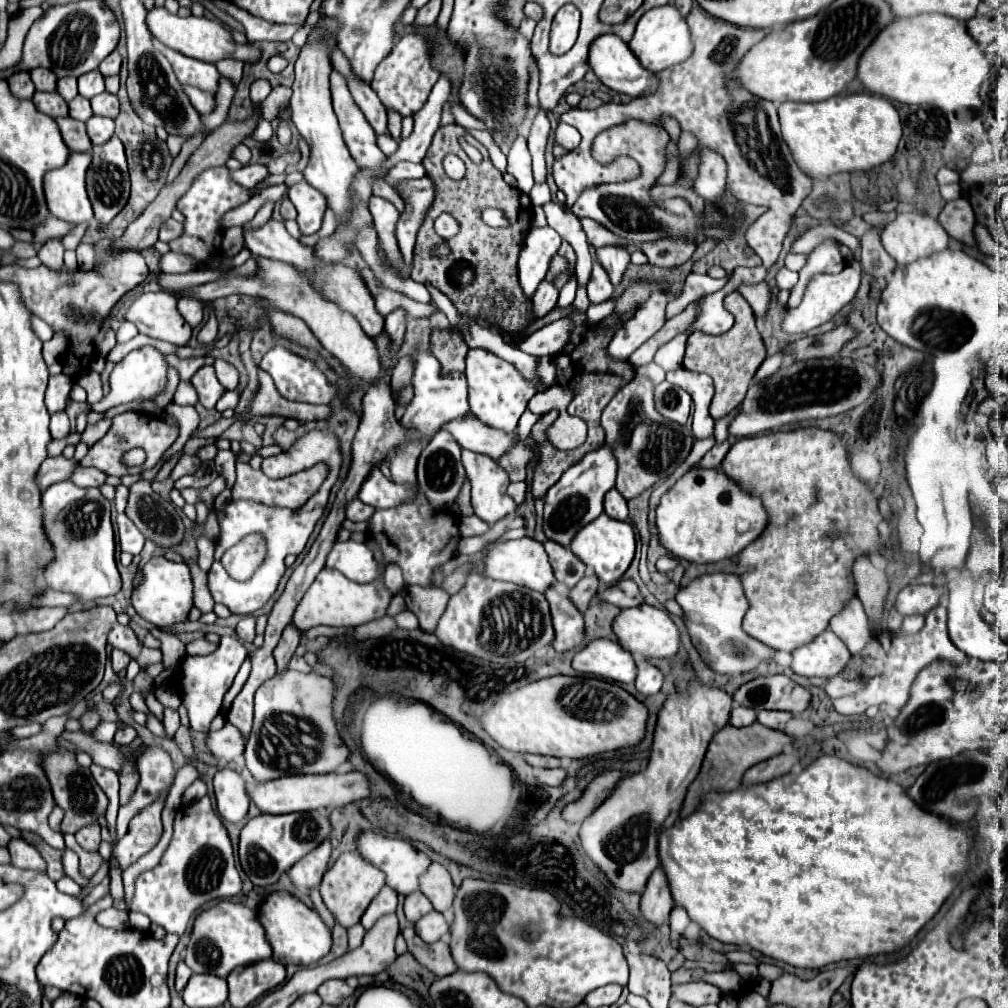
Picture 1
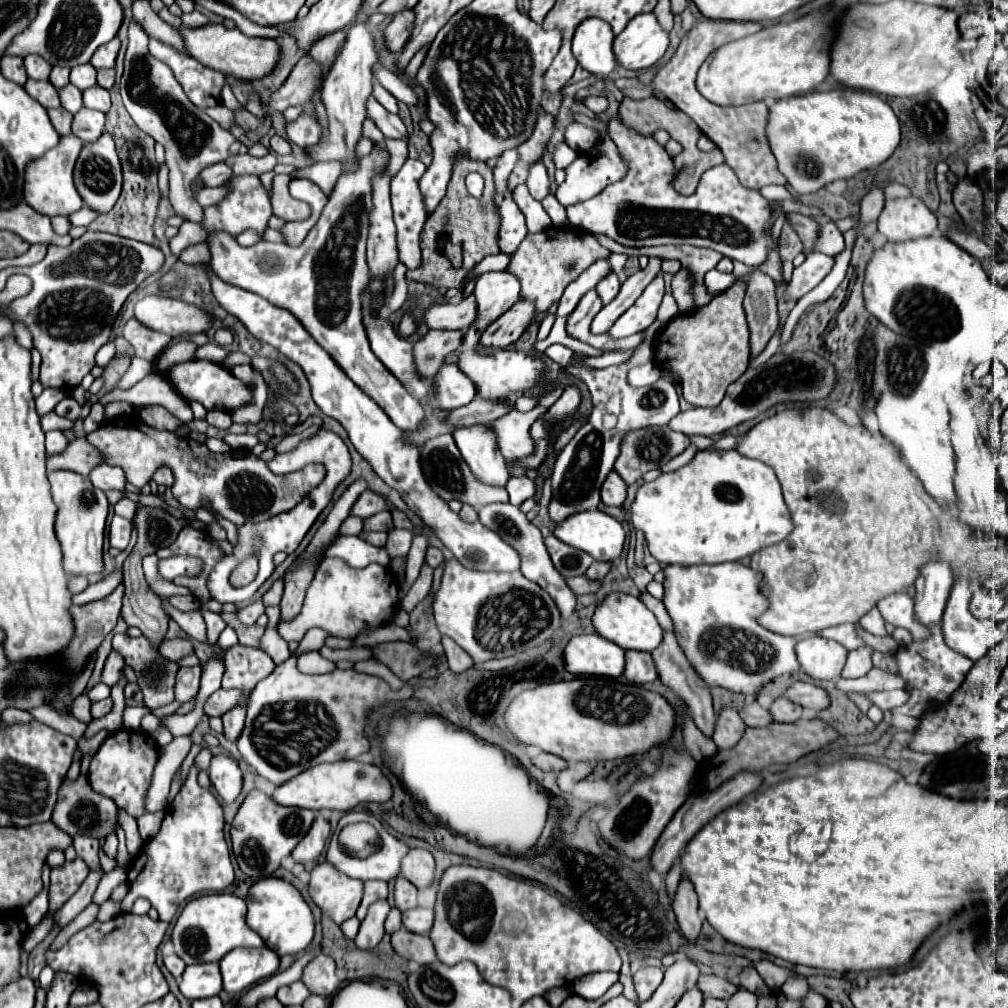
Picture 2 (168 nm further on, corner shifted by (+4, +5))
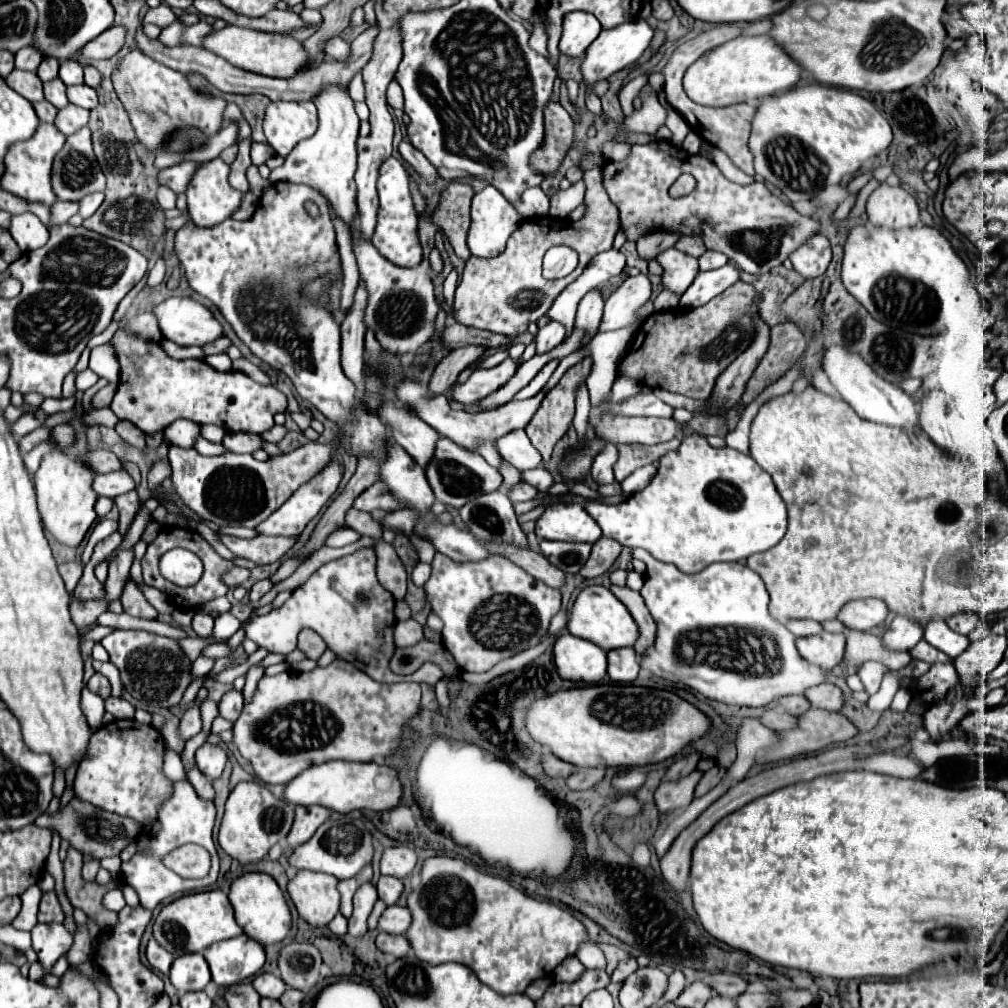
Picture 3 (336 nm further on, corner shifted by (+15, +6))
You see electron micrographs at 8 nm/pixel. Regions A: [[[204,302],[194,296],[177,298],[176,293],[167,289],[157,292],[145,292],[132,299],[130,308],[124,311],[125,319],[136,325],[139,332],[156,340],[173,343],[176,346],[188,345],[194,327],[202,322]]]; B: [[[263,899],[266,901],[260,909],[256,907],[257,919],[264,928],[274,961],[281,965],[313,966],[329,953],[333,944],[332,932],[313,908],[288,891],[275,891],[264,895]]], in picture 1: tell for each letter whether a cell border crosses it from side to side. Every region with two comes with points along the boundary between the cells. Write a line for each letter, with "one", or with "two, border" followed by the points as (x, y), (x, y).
A: two, border (177, 298), (176, 308), (178, 312), (193, 327)
B: one

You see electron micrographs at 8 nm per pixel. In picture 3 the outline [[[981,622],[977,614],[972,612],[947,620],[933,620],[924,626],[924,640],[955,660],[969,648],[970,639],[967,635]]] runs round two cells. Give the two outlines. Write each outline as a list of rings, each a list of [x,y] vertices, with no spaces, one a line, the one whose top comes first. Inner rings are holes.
[[[972,612],[960,614],[946,620],[952,631],[965,636],[969,635],[981,622],[982,620],[978,618],[977,614]]]
[[[933,620],[924,626],[924,640],[953,660],[961,656],[961,653],[965,652],[970,644],[970,639],[952,631],[946,620]]]

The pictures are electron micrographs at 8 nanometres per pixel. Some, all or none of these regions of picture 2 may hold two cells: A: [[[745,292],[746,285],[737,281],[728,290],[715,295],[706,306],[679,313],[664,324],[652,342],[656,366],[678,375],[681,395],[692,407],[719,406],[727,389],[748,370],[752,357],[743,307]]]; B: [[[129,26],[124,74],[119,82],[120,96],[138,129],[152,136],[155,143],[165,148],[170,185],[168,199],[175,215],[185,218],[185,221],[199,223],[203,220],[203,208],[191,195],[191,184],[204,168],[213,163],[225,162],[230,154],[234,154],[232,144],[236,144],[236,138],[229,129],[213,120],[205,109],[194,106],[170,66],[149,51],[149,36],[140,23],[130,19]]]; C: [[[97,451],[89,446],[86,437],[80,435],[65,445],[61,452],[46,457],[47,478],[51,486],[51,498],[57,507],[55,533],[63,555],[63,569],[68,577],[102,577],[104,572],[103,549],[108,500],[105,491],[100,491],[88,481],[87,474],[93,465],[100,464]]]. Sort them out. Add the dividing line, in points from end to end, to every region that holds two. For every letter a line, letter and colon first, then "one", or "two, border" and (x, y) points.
A: one
B: one
C: two, border (47, 471), (63, 469), (76, 471), (86, 476)

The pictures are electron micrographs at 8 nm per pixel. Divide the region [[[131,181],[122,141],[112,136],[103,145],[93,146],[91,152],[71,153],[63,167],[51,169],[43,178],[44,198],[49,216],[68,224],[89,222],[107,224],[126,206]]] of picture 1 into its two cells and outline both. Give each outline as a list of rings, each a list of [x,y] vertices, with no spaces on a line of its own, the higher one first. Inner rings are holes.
[[[112,136],[103,145],[93,146],[91,155],[92,162],[88,166],[85,177],[88,198],[96,223],[111,223],[126,206],[130,196],[131,181],[124,146],[118,137]]]
[[[70,152],[68,162],[64,163],[63,167],[51,169],[44,175],[43,191],[49,216],[64,220],[68,224],[94,223],[94,213],[88,198],[85,182],[86,172],[91,162],[91,152]]]

